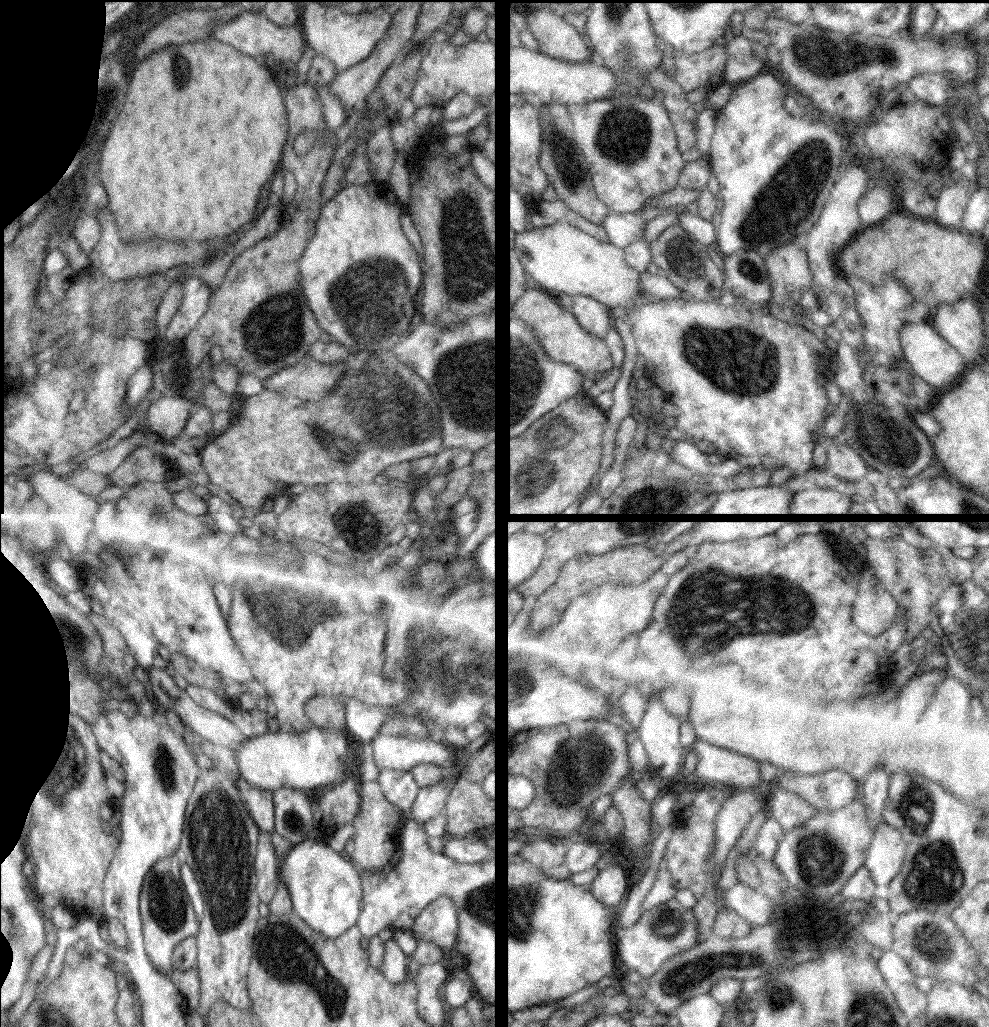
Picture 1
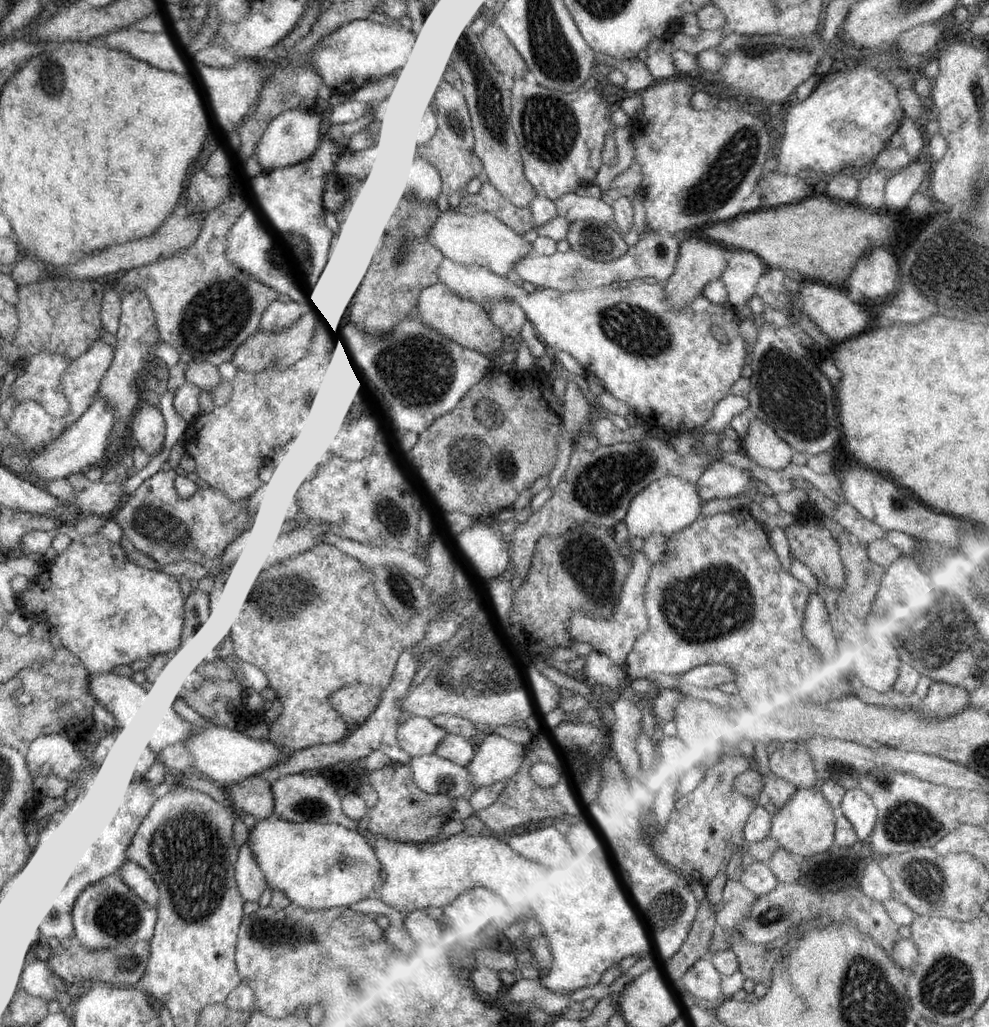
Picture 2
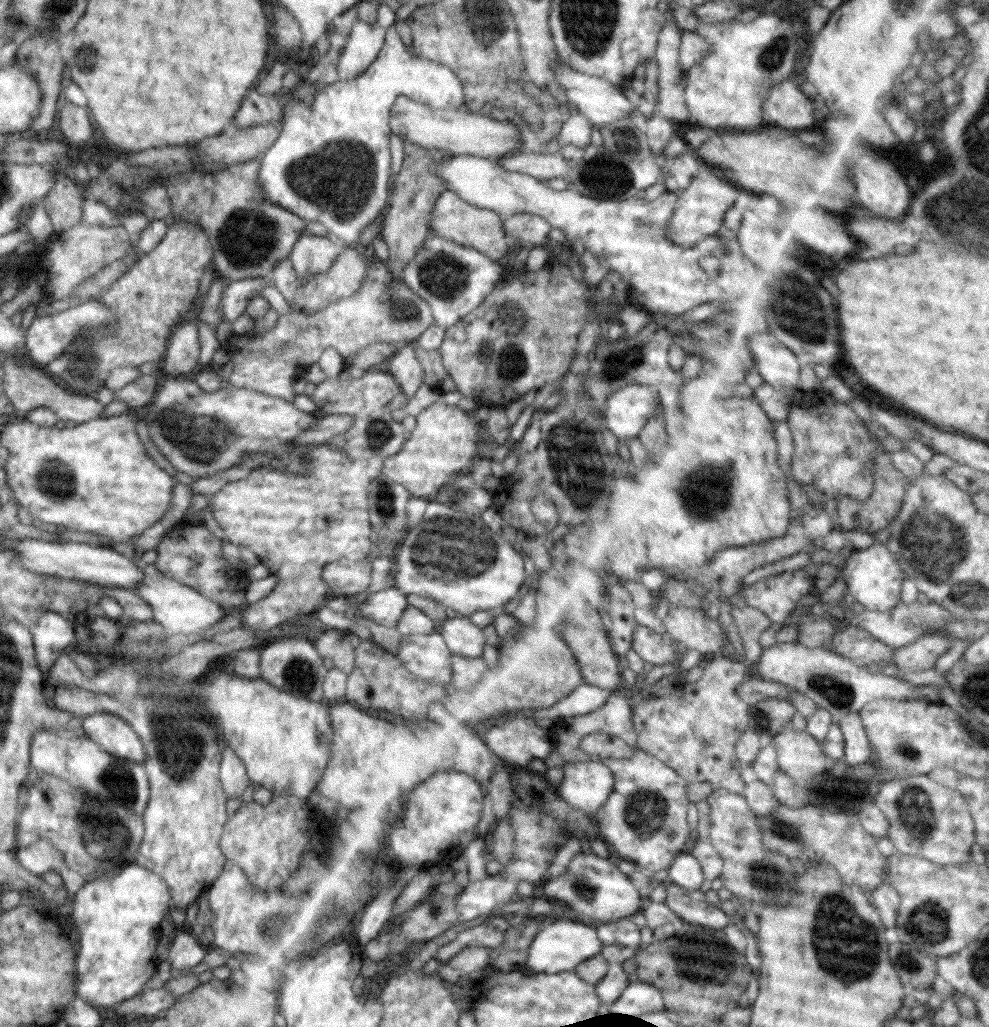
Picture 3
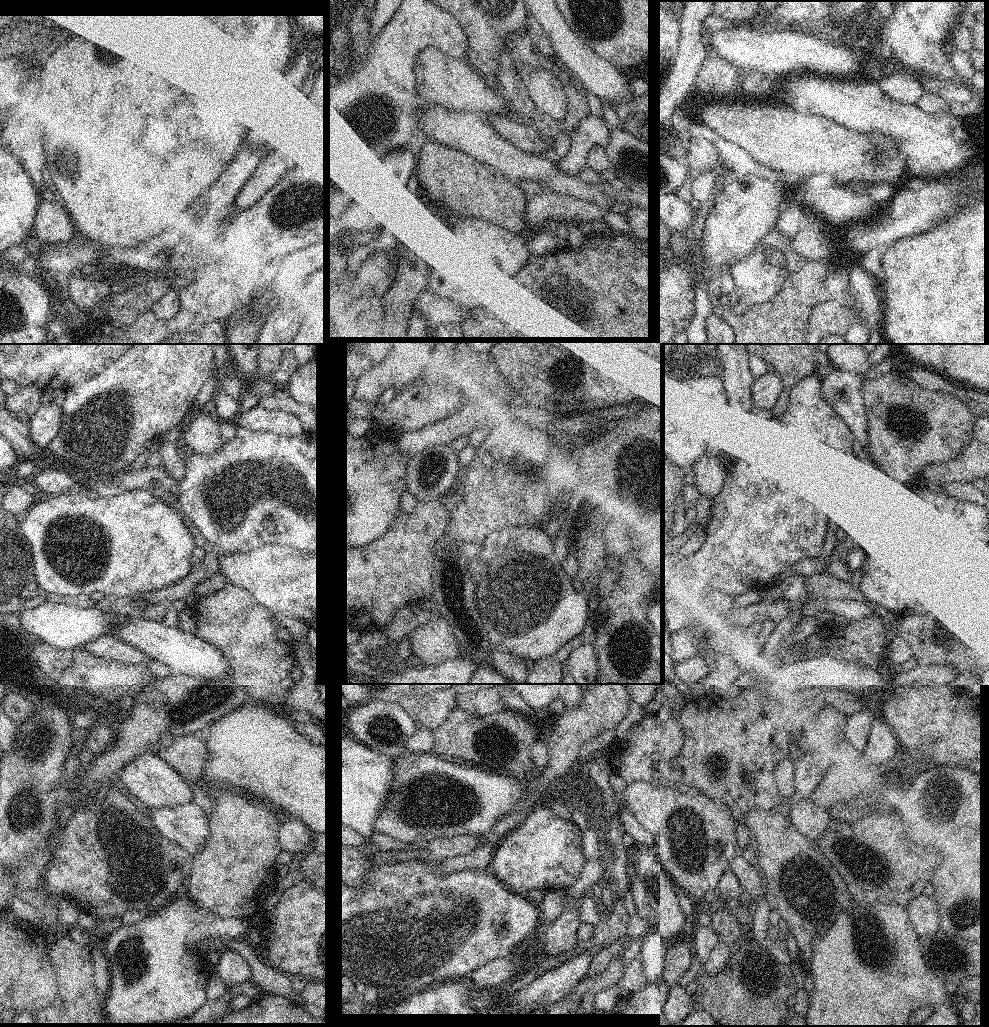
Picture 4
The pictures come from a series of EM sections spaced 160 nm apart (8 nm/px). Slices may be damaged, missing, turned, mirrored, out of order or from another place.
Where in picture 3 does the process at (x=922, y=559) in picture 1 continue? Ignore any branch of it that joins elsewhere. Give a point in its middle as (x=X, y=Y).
(x=890, y=486)

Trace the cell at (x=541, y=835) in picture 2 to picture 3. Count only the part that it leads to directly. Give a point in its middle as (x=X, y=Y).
(x=517, y=741)

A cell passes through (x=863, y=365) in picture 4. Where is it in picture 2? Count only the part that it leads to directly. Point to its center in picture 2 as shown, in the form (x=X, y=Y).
(x=765, y=447)

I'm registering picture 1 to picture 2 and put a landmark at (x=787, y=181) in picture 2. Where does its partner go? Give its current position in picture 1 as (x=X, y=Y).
(x=862, y=198)

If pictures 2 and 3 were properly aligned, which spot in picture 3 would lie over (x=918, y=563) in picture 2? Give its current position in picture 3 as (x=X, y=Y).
(x=935, y=476)

